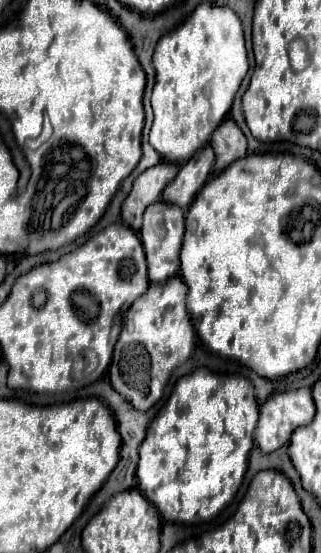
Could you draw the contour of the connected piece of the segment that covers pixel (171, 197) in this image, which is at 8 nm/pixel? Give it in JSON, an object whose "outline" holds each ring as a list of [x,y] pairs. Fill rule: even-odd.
{"outline":[[[210,146],[196,152],[196,156],[192,156],[192,160],[182,164],[176,180],[172,184],[168,184],[168,188],[164,188],[162,200],[186,210],[190,206],[190,202],[194,200],[196,192],[210,178],[212,164],[214,164],[214,152]]]}

